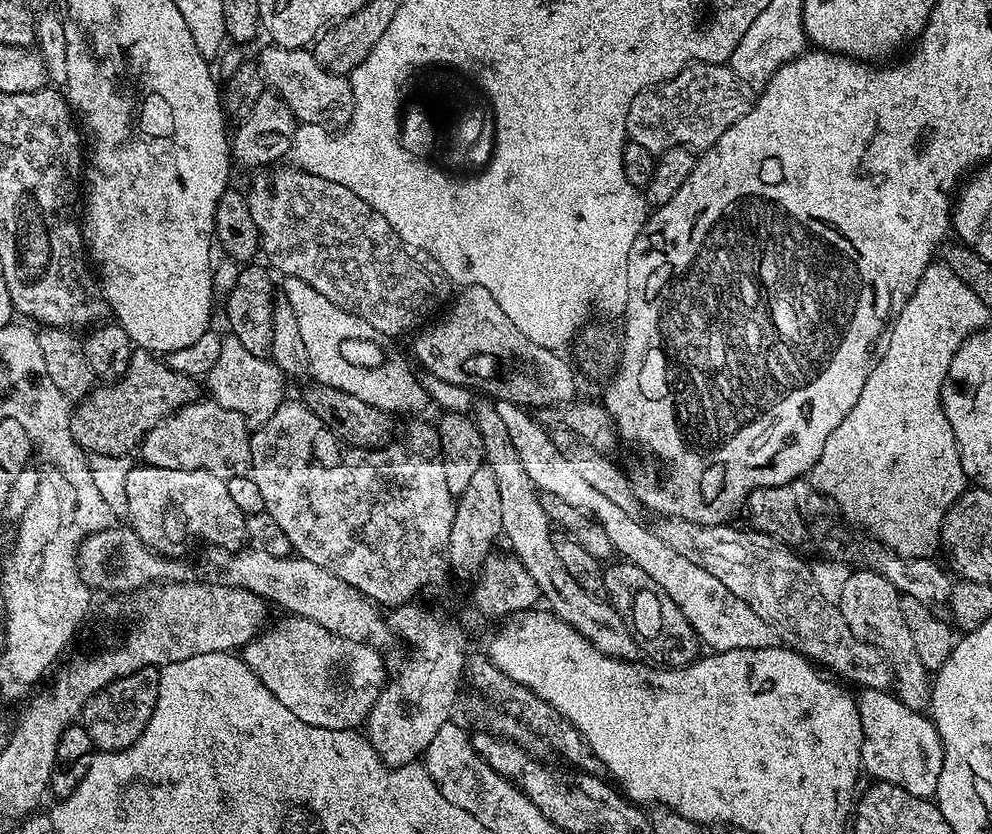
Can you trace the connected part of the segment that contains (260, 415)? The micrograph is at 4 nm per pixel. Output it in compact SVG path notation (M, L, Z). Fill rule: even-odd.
M231 334L224 336L222 354L218 354L218 362L214 362L208 372L206 383L212 391L209 392L211 399L226 410L234 410L252 426L265 424L270 414L274 414L274 410L278 410L280 403L286 399L286 377L280 367L271 359L250 354L250 350L246 350L246 346L242 346L242 342Z

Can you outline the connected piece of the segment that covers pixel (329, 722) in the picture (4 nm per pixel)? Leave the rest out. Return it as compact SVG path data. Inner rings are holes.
M301 616L284 619L288 620L282 621L281 624L273 623L267 630L261 631L256 639L244 645L244 665L257 676L262 686L266 686L266 690L270 690L270 694L278 698L278 702L282 702L282 706L286 706L286 710L290 710L290 714L302 718L302 722L326 730L359 729L367 721L370 710L385 691L385 657L368 644L350 642L318 626L318 622L304 620Z

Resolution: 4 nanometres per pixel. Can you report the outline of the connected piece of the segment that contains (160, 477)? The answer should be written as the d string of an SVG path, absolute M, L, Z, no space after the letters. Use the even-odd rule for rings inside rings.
M141 463L134 466L126 480L126 524L138 534L144 545L159 556L184 558L195 546L196 540L204 544L213 544L216 550L233 554L241 551L249 543L246 522L248 517L238 510L238 506L230 498L228 481L210 474L206 470L170 470L155 468Z

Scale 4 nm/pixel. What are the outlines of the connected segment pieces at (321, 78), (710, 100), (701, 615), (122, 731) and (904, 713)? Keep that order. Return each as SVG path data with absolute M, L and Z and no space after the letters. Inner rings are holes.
M307 47L264 48L258 65L264 83L283 100L300 124L321 124L326 130L340 130L352 116L352 82L348 76L339 76L326 70Z
M685 64L682 71L664 84L646 88L630 102L624 131L627 139L646 146L653 154L671 148L710 148L746 114L754 103L749 89L731 71L728 64Z
M505 400L496 404L499 416L502 418L510 439L514 441L514 450L518 450L518 458L522 458L522 467L526 474L530 474L530 482L534 482L541 493L562 498L562 502L570 502L570 506L578 506L588 516L592 516L606 530L610 537L613 549L620 552L625 561L650 574L666 594L686 614L690 626L696 631L701 645L712 652L729 652L730 650L766 650L767 648L781 647L778 634L770 622L762 622L738 594L730 594L714 574L702 570L702 566L694 566L687 558L682 558L678 550L670 550L662 538L658 538L655 531L647 528L644 522L630 518L621 509L614 506L609 498L594 490L585 479L573 471L573 467L566 462L555 449L549 429L536 424L527 407L511 404Z
M160 668L134 670L134 674L126 674L110 682L88 699L82 713L82 723L90 734L93 749L100 752L121 752L138 742L154 714L159 681Z
M865 688L856 696L856 709L862 726L860 762L873 781L885 780L902 786L915 796L935 797L938 778L942 774L944 747L936 725L924 712L910 710L891 691Z

